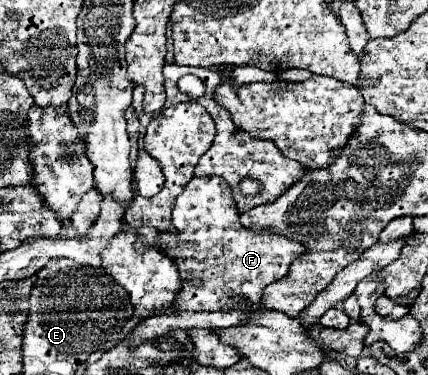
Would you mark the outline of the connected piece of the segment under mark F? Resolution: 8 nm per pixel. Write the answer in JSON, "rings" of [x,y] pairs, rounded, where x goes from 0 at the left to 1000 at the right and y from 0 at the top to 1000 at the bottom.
{"rings":[[[451,469],[404,549],[400,592],[409,603],[409,619],[371,619],[371,656],[381,651],[381,677],[400,683],[423,736],[418,784],[409,789],[409,827],[530,827],[549,816],[549,795],[577,795],[586,816],[605,816],[619,763],[647,752],[652,741],[666,741],[680,699],[713,667],[708,651],[685,645],[657,624],[605,624],[596,613],[568,608],[549,533],[540,523],[540,501],[512,469]]]}

